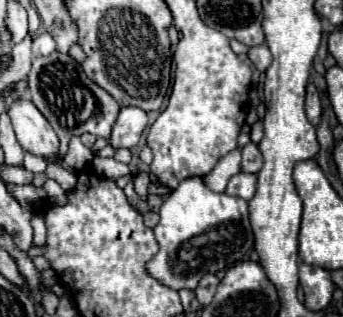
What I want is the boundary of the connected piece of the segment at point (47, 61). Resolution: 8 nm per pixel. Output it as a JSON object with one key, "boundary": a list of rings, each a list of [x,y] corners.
{"boundary":[[[56,51],[48,57],[36,57],[32,61],[32,71],[28,75],[28,81],[30,81],[32,103],[50,121],[52,129],[56,131],[56,135],[60,139],[58,159],[64,159],[64,155],[66,155],[70,133],[82,135],[82,133],[90,131],[92,135],[110,139],[112,125],[118,117],[120,105],[116,103],[116,99],[110,93],[106,93],[102,87],[98,87],[94,81],[90,81],[84,75],[80,63],[74,61],[70,55]]]}

